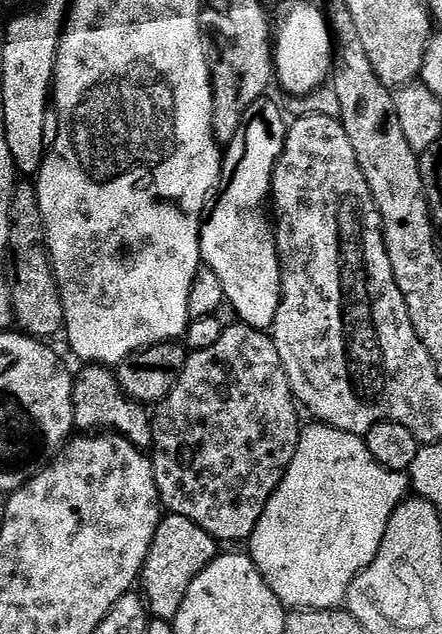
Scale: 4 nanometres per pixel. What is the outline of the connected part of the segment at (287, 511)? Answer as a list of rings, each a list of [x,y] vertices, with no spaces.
[[[325,424],[313,425],[303,425],[301,427],[298,443],[296,444],[296,456],[292,456],[292,464],[286,470],[286,474],[276,488],[276,492],[268,500],[268,504],[260,516],[260,524],[248,539],[248,553],[254,559],[258,571],[262,573],[262,579],[269,584],[274,595],[282,601],[283,606],[293,608],[298,612],[304,610],[332,610],[345,603],[346,594],[350,590],[352,580],[361,570],[368,568],[368,564],[372,564],[372,560],[384,540],[384,532],[388,528],[388,520],[392,516],[392,512],[412,490],[409,473],[401,470],[385,470],[372,456],[372,452],[368,452],[365,437],[349,434]]]

